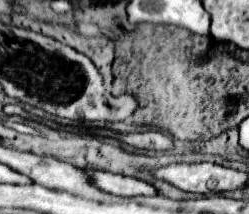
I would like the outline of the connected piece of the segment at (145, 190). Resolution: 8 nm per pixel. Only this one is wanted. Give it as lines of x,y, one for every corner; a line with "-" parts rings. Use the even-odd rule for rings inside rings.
89,170
93,182
111,194
117,196
155,196
157,188
145,180
123,176
123,174
113,174
113,172
101,172
101,170

